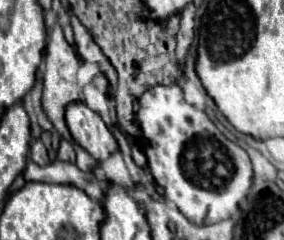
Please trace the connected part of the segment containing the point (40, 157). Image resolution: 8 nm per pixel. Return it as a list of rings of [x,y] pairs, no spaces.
[[[34,140],[32,142],[32,154],[30,154],[32,162],[36,162],[38,166],[46,166],[50,162],[50,156],[48,156],[48,150],[44,148],[44,144],[40,140]]]

